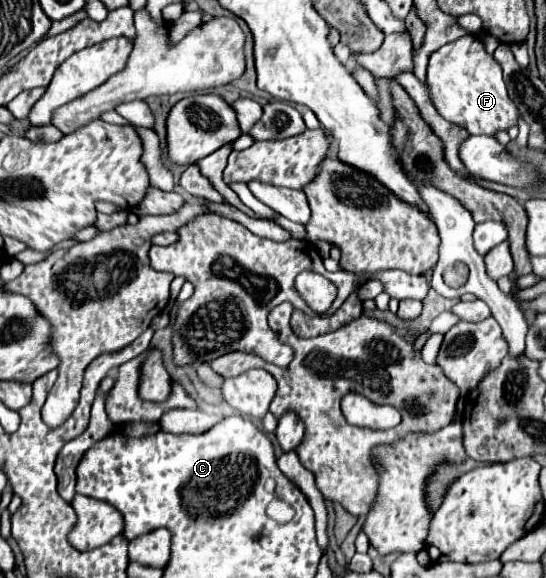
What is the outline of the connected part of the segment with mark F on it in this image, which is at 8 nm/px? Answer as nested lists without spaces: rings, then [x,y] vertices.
[[[463,35],[431,53],[427,85],[431,103],[441,113],[441,117],[467,129],[469,135],[495,137],[499,131],[519,125],[519,111],[507,95],[499,63],[485,51],[481,39],[475,35]]]

